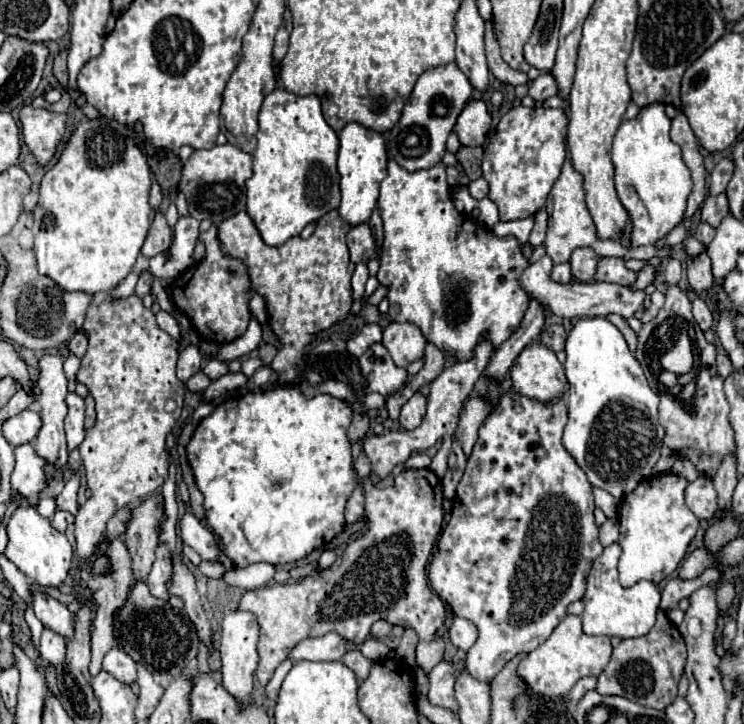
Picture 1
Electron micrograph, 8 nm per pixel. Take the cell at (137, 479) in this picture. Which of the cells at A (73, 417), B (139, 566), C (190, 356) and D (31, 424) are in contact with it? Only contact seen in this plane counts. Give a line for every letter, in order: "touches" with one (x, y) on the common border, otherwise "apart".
A: touches (83, 439)
B: touches (144, 498)
C: touches (175, 369)
D: apart

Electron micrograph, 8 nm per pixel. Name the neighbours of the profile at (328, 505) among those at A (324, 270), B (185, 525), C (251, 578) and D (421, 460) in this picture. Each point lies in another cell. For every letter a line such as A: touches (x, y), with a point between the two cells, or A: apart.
A: touches (289, 383)
B: touches (216, 538)
C: touches (256, 562)
D: apart

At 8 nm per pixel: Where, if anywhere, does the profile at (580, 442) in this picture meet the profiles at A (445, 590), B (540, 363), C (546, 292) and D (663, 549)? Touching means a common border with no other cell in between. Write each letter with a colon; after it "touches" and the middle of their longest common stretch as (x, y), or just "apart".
A: touches (567, 449)
B: touches (565, 377)
C: touches (592, 316)
D: touches (635, 487)

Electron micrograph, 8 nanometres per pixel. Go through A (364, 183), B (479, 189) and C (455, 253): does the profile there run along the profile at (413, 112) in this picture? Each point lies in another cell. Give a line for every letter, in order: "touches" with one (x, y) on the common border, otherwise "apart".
A: touches (386, 146)
B: apart
C: touches (416, 169)

